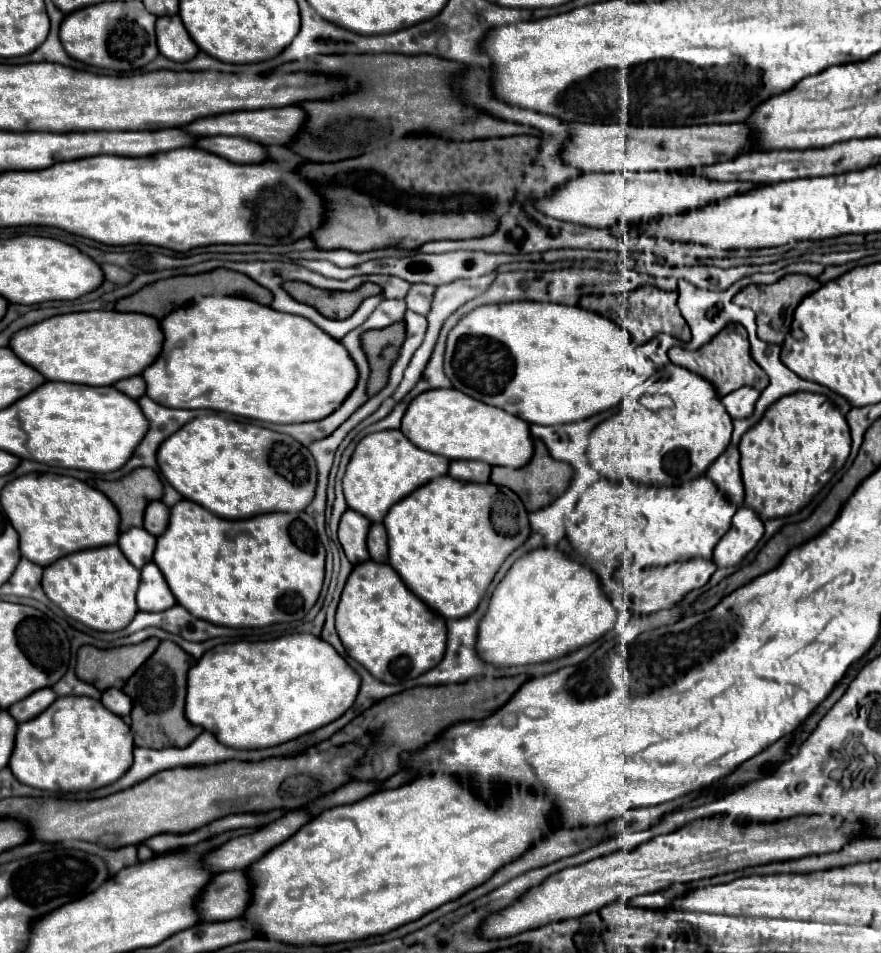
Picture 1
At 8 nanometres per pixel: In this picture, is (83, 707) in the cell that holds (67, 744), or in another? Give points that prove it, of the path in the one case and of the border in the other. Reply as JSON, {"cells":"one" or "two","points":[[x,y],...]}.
{"cells":"one","points":[[86,741]]}

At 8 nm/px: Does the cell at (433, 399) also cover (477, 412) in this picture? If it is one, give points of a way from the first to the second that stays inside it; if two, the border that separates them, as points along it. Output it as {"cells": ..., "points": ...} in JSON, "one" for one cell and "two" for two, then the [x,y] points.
{"cells":"one","points":[[462,415],[476,413]]}

